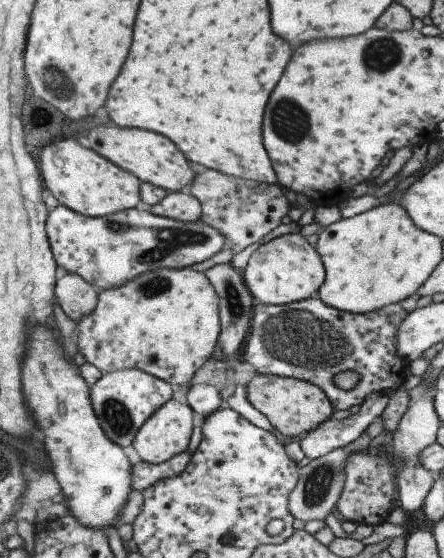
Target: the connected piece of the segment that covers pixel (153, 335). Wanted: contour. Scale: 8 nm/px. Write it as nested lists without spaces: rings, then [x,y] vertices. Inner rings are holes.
[[[190,267],[181,269],[167,269],[161,268],[155,271],[144,272],[144,274],[139,274],[136,278],[128,280],[124,284],[118,286],[118,288],[109,288],[108,290],[98,291],[97,293],[97,303],[94,308],[94,312],[90,316],[85,316],[80,319],[76,326],[76,333],[79,335],[76,338],[77,350],[84,356],[85,362],[92,364],[98,368],[102,374],[108,374],[117,370],[124,369],[140,369],[160,380],[166,381],[169,385],[180,386],[183,385],[184,388],[187,386],[187,382],[192,378],[192,375],[210,356],[212,355],[212,350],[217,343],[218,335],[220,332],[219,323],[219,312],[218,312],[218,296],[212,288],[210,282],[204,272],[194,271]]]

